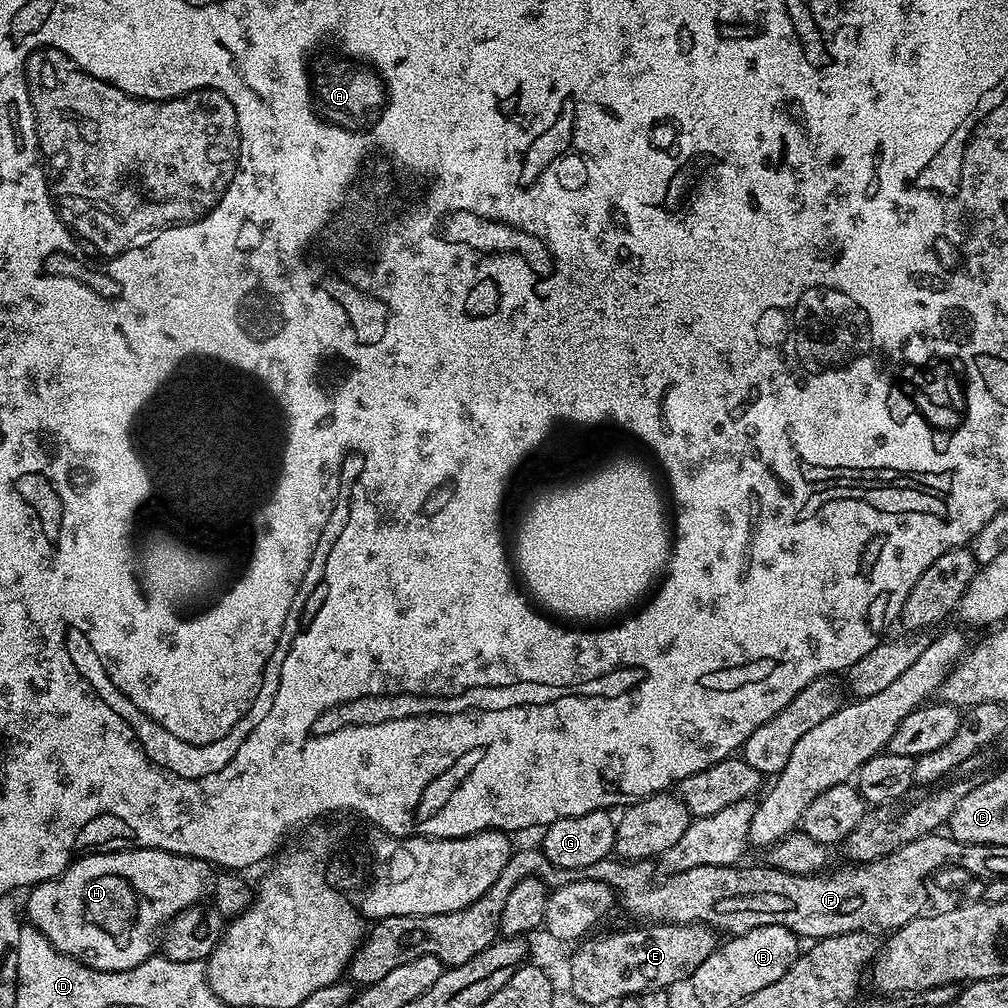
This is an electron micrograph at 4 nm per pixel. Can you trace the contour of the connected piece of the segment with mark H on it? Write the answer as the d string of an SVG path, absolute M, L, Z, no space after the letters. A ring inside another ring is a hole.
M128 848L124 852L89 852L73 859L68 869L57 876L55 880L47 880L35 885L27 893L28 896L28 918L27 923L38 929L53 944L62 955L72 956L79 963L96 971L126 971L130 967L138 966L139 963L150 959L158 948L158 930L163 929L168 921L173 920L179 912L187 908L199 905L204 895L210 892L210 866L205 860L199 860L193 856L174 854L157 848Z

